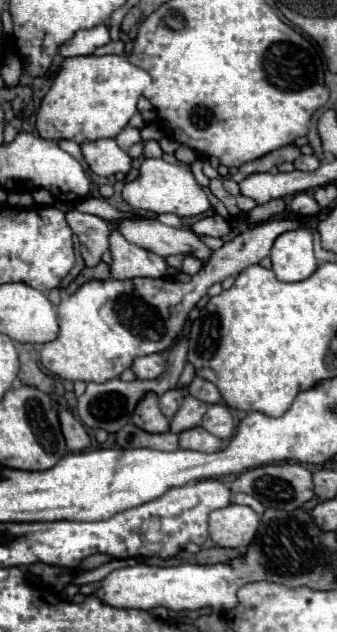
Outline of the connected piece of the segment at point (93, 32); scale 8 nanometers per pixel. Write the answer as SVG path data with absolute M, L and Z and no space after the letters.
M104 25L92 27L86 31L76 31L72 39L60 45L60 55L62 57L76 57L76 55L92 55L96 47L102 47L110 41L108 29Z

